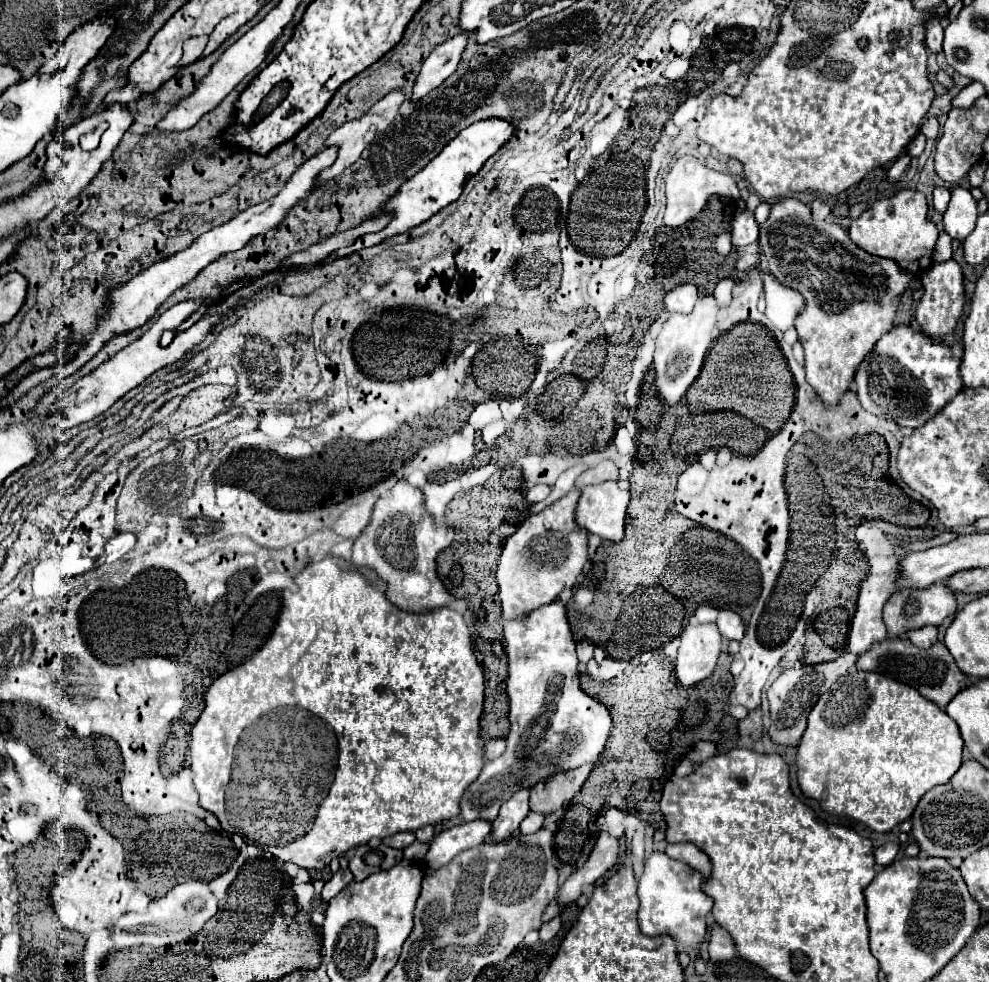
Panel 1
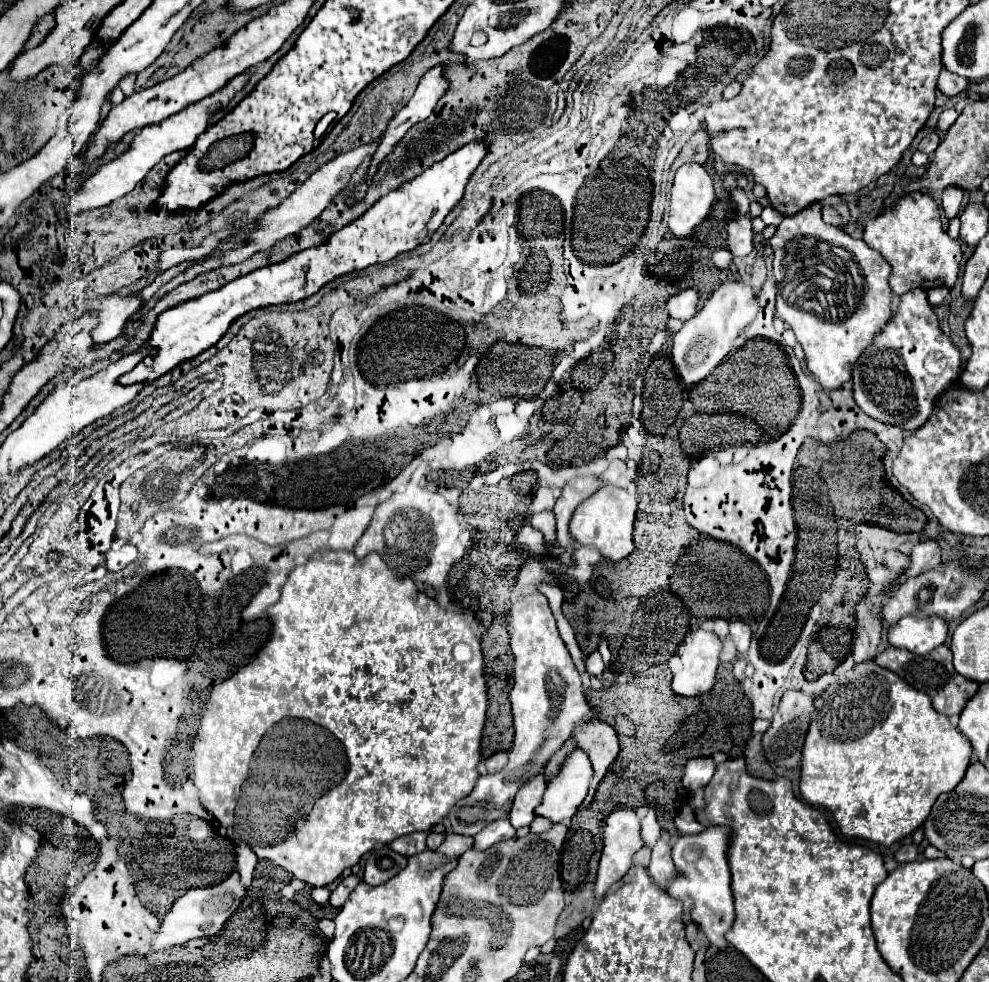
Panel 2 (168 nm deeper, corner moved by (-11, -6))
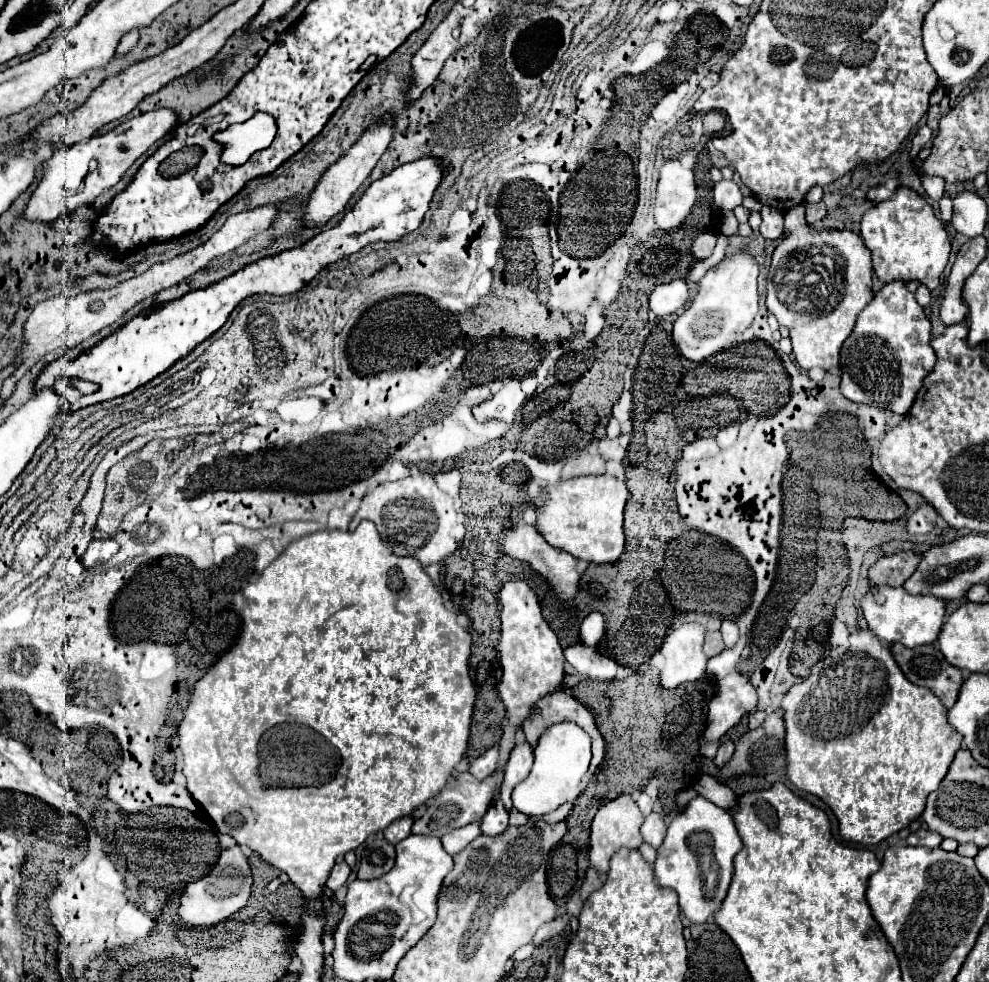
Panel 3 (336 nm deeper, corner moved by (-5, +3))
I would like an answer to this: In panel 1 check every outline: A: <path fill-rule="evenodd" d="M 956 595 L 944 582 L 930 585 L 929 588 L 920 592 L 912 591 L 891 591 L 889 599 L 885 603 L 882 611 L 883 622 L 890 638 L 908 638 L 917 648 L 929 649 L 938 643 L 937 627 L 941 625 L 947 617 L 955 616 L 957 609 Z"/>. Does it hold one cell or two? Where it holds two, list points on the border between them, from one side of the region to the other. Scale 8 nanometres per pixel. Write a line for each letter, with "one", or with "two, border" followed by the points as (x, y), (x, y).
A: two, border (936, 627), (932, 624), (927, 624), (909, 630), (905, 636)

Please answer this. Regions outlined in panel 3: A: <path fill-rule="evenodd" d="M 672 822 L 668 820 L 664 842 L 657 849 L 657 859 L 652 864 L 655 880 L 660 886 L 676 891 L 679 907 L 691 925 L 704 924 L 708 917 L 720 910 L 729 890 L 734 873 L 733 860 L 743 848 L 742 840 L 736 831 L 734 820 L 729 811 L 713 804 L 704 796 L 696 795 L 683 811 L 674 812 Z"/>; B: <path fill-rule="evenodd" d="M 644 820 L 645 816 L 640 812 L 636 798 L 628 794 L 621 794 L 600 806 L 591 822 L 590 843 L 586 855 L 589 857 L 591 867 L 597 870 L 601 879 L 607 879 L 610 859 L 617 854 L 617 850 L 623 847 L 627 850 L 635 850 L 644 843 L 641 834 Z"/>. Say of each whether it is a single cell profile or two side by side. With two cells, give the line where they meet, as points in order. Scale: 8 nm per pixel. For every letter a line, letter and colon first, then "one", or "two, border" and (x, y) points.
A: one
B: one

